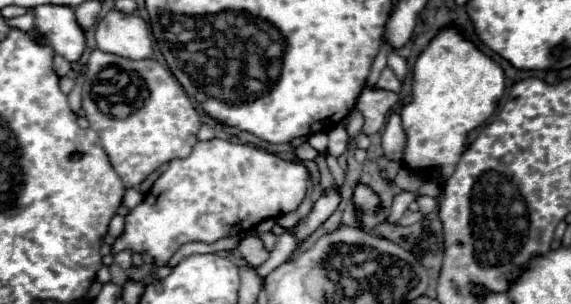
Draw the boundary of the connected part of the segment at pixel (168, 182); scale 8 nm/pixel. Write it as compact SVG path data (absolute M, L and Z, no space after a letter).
M218 138L198 142L188 158L178 158L168 164L168 170L154 182L144 202L126 216L124 234L114 242L112 252L146 252L154 258L158 266L164 266L172 258L172 254L186 242L216 242L230 234L248 232L266 218L278 218L282 214L296 210L306 196L308 178L310 170L304 166L304 162L298 160L284 160L266 150L248 144L232 144L228 140Z

